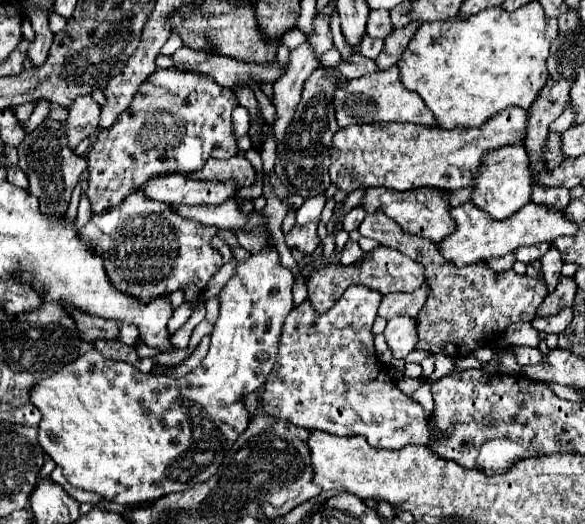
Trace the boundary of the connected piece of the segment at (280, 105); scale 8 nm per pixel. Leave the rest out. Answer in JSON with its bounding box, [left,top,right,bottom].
[273,43,319,143]

